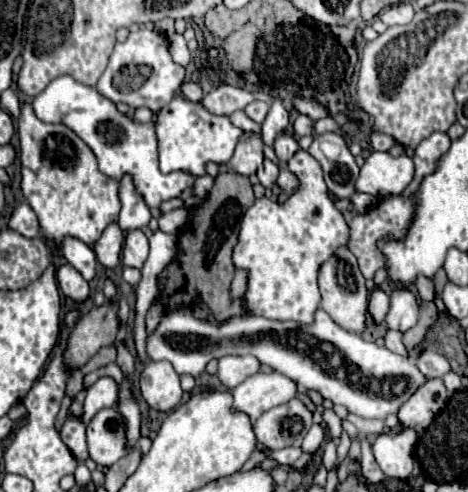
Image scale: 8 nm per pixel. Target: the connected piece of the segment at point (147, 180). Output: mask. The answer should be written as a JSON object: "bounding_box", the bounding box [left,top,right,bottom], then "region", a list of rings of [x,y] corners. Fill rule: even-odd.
{"bounding_box":[32,75,194,207],"region":[[[60,75],[50,81],[50,85],[40,95],[36,95],[32,107],[44,123],[62,123],[70,127],[94,151],[104,175],[120,181],[124,173],[130,173],[134,177],[138,193],[144,197],[148,207],[158,207],[162,201],[178,197],[194,181],[194,177],[184,171],[174,171],[168,175],[160,173],[154,123],[134,123],[94,87],[82,85],[70,75]]]}

